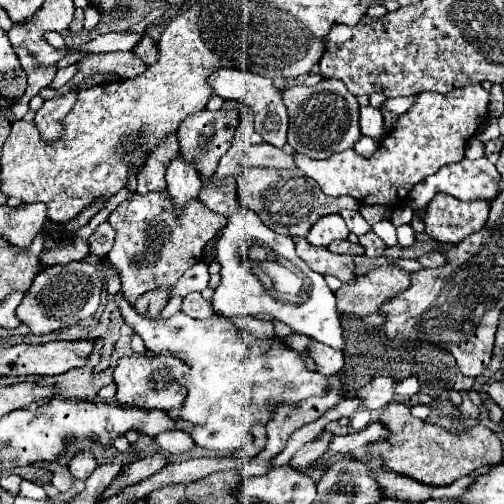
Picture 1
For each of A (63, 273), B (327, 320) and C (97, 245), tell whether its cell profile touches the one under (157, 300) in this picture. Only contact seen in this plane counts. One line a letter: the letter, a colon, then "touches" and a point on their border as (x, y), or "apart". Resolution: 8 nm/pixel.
A: apart
B: apart
C: apart

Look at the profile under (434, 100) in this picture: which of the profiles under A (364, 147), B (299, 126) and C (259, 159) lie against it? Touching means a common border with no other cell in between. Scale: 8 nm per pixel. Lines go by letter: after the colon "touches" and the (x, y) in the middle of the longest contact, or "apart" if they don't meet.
A: touches (362, 155)
B: touches (322, 158)
C: touches (295, 162)

